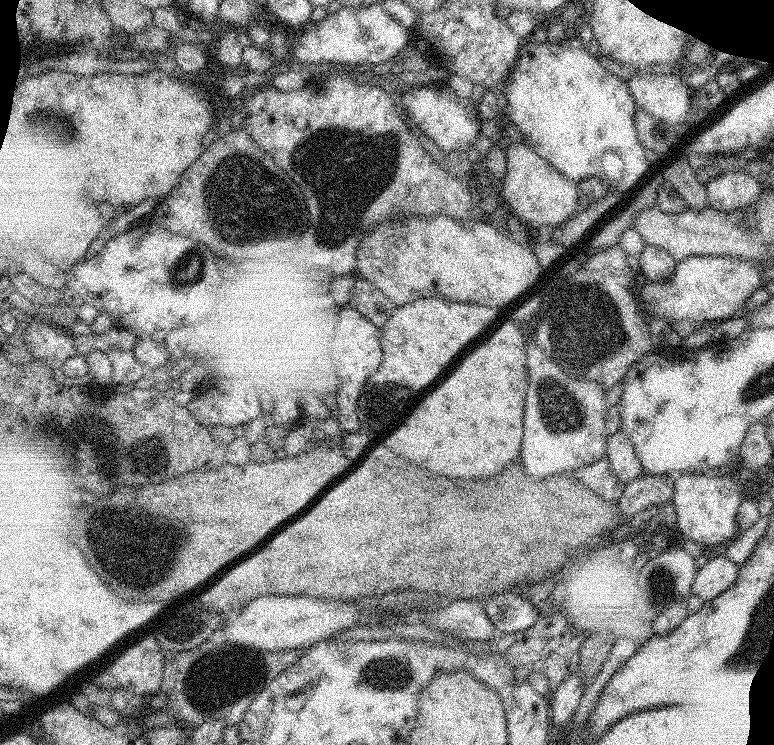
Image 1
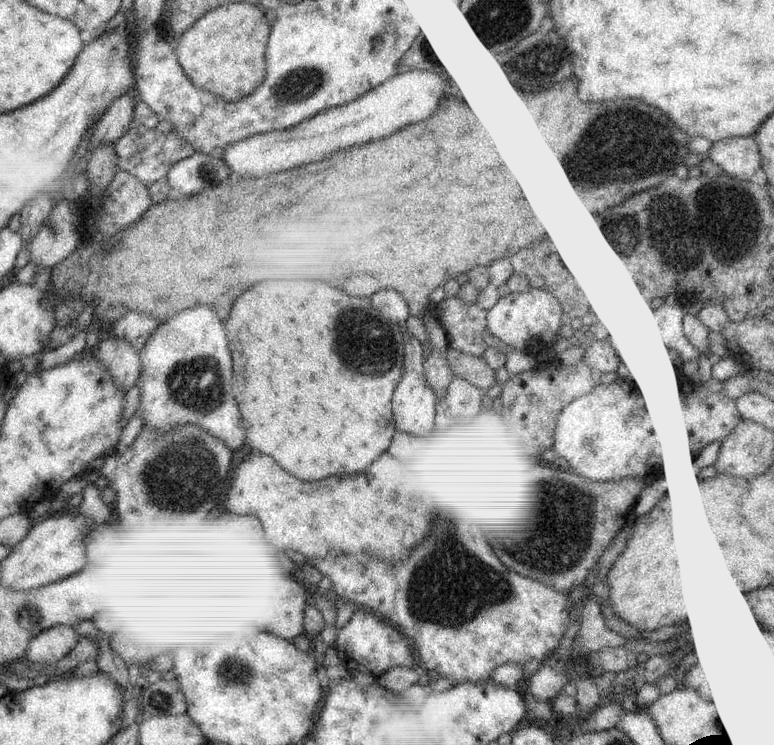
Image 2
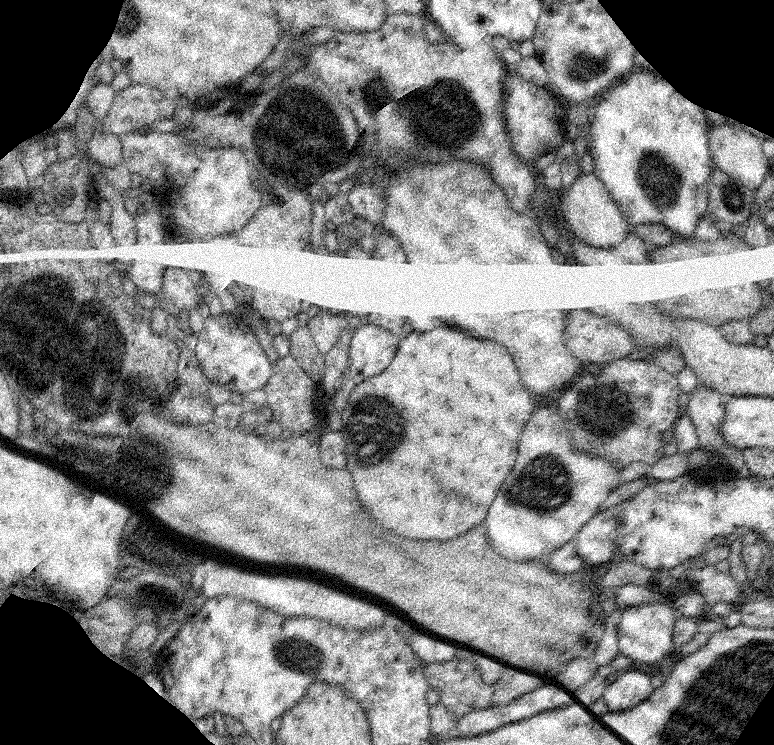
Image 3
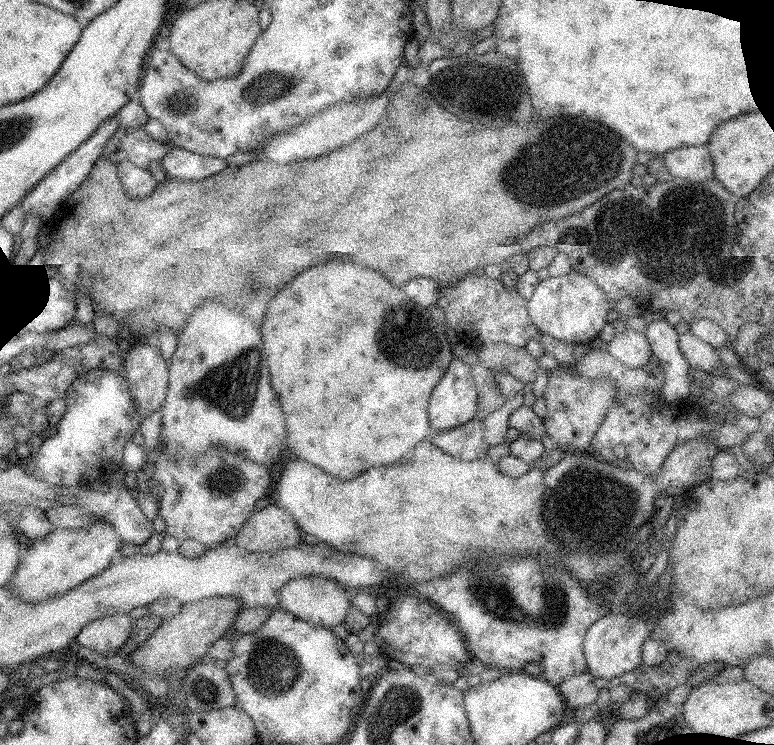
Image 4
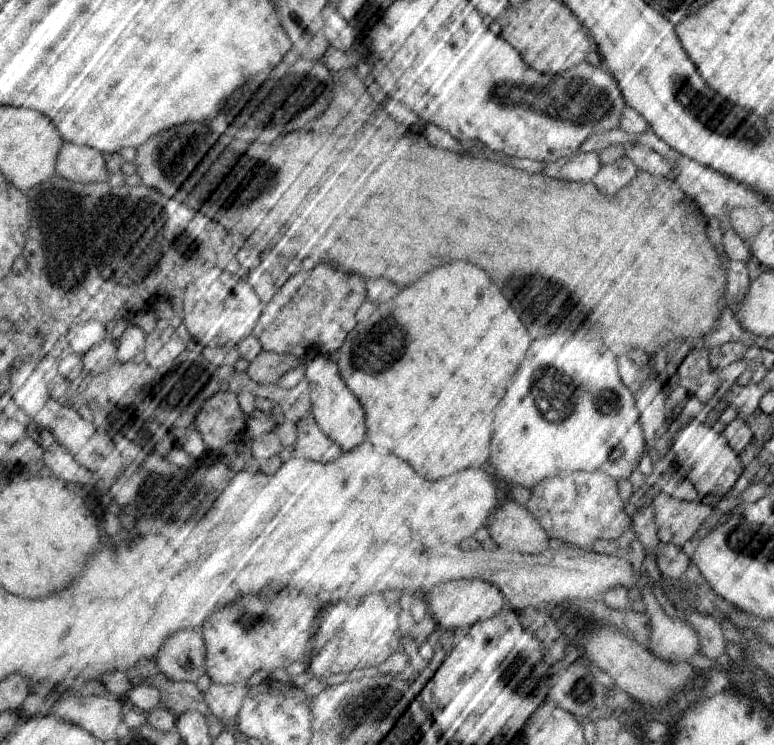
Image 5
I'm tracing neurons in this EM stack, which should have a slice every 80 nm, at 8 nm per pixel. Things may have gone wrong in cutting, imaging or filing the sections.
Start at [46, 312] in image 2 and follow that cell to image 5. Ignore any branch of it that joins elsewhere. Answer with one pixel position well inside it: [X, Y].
[773, 300]

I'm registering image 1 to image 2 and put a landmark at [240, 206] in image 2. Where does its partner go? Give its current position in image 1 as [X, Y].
[481, 569]

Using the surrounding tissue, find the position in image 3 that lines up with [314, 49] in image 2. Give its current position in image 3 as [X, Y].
[257, 674]

